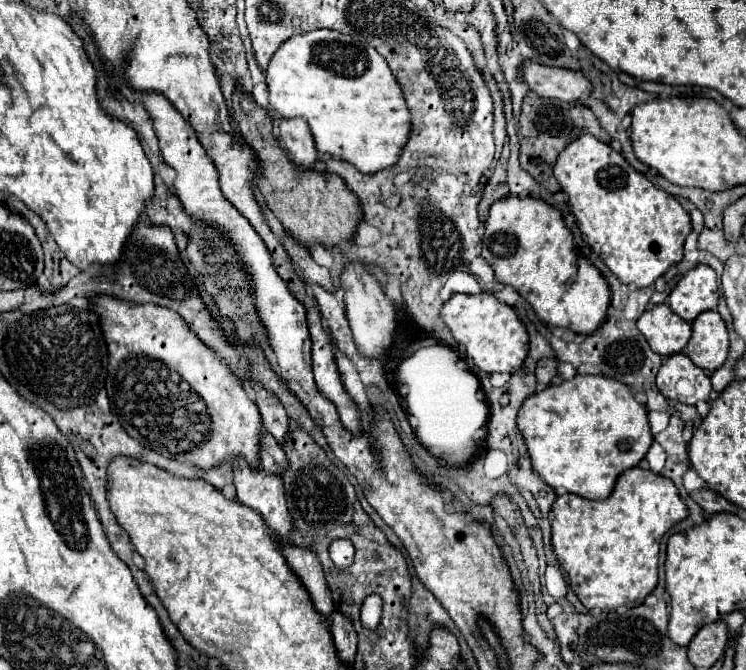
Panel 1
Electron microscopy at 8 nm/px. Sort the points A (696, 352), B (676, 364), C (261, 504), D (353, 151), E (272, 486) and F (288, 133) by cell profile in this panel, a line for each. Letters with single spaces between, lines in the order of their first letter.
A
B
C E
D
F

